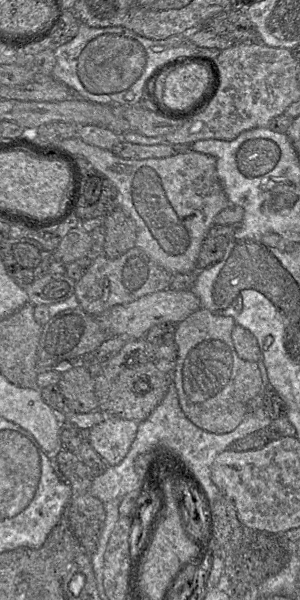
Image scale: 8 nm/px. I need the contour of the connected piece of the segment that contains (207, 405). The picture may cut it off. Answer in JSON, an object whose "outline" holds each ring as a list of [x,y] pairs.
{"outline":[[[200,308],[175,327],[177,360],[173,382],[180,407],[194,425],[215,434],[233,431],[244,419],[248,402],[262,391],[257,362],[243,360],[236,353],[232,341],[235,325],[230,316]]]}

